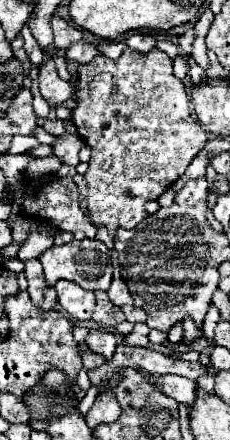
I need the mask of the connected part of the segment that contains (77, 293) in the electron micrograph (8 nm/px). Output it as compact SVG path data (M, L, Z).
M59 280L55 284L57 298L61 308L71 316L79 320L89 320L91 312L95 308L95 294L83 290L79 284L73 284L69 280Z

